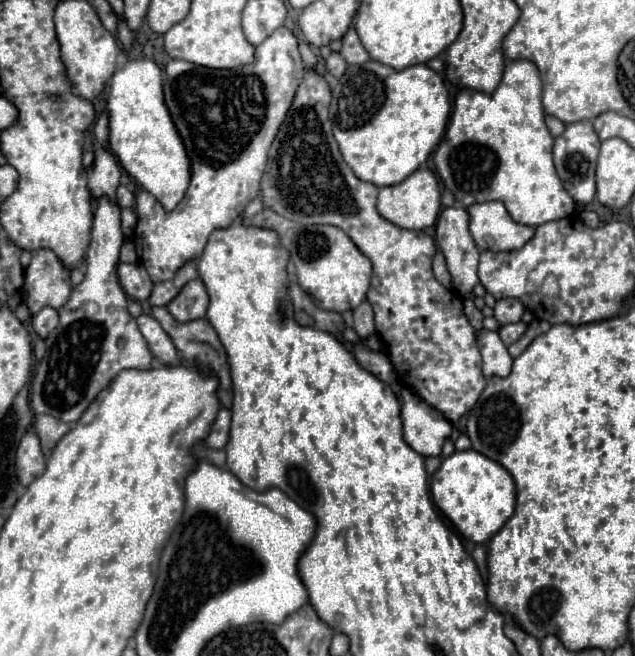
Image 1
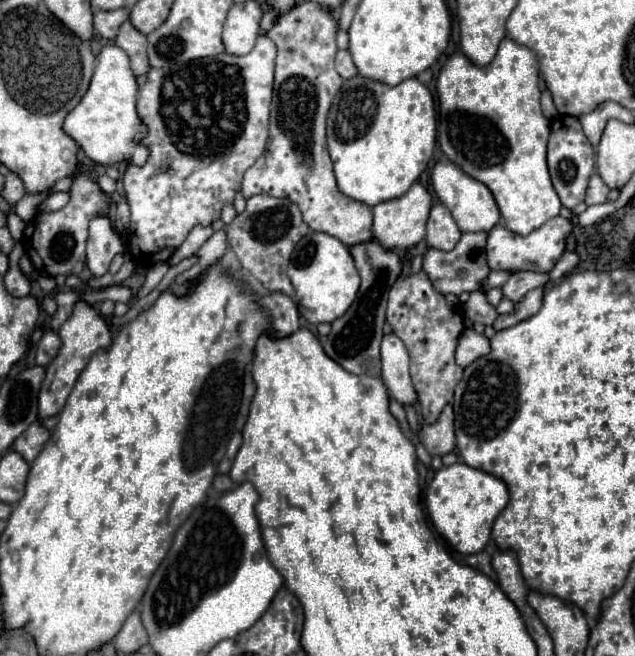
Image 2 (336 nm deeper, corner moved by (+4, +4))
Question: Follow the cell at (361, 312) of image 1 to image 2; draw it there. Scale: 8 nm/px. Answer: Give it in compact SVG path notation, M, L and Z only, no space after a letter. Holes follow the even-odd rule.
M367 240L361 244L349 246L349 252L355 260L355 266L361 276L361 288L355 302L349 310L331 324L331 332L323 346L325 354L341 364L351 374L367 374L381 376L381 360L379 360L379 344L383 338L387 296L393 282L401 276L401 258L397 252L389 252L377 240Z

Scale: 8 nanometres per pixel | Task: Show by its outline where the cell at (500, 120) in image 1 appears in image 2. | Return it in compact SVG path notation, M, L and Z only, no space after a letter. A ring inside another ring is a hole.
M503 38L497 56L487 66L473 64L465 54L455 52L443 64L437 76L437 96L439 96L439 126L437 140L441 150L449 160L459 164L459 168L471 178L483 182L501 212L503 226L515 234L527 236L529 232L543 226L547 220L559 216L561 202L551 184L547 170L547 138L549 120L543 116L539 86L539 62L537 56L511 38Z

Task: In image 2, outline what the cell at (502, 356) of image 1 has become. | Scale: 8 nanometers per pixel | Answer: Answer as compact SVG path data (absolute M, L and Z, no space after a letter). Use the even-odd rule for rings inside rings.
M465 328L459 336L459 344L455 350L455 360L461 368L475 362L479 356L489 352L489 340L483 334L477 334L473 328Z

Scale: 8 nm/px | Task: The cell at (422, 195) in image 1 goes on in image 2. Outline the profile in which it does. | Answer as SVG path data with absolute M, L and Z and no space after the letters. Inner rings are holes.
M415 182L401 198L381 202L373 206L373 236L389 250L409 250L417 246L425 238L425 224L431 210L429 192Z

